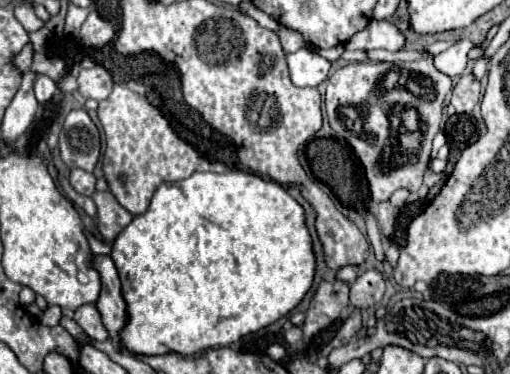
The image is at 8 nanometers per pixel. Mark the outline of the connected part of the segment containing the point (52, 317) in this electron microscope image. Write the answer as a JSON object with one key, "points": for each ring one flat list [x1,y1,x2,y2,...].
{"points":[[51,305,51,307,47,307,47,311,43,313,43,317,41,317,41,323,43,323,43,325,49,325,49,327,55,327,55,325,59,325,61,317,63,317,63,311,61,311,61,307,57,307,57,305]]}

